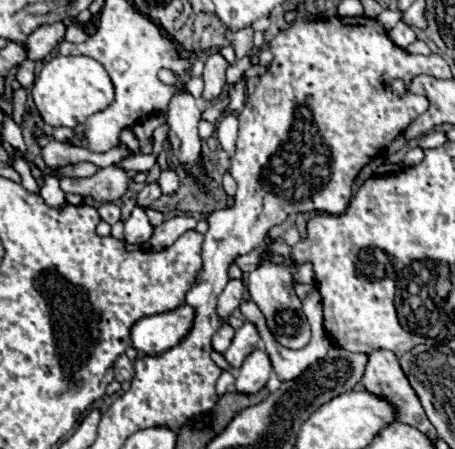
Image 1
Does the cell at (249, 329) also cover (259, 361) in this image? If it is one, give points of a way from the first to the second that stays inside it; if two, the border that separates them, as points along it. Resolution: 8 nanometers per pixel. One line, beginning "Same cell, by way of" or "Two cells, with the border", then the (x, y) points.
Two cells, with the border (235, 372), (241, 368), (245, 358), (251, 352), (262, 347)

